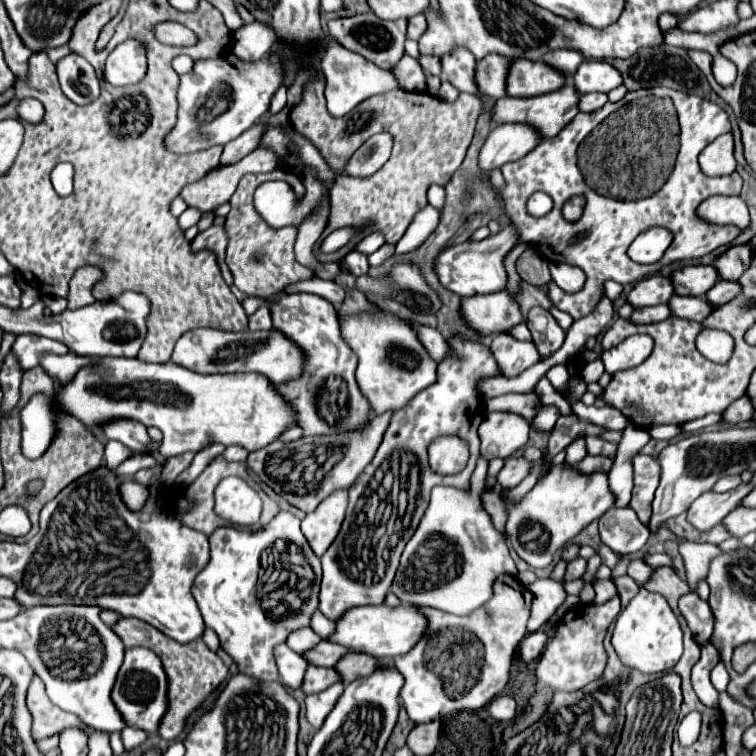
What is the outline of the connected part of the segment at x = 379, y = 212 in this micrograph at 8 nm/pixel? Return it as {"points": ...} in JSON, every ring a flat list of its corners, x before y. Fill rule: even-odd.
{"points":[[315,78,309,86,305,86,303,100,289,114,291,124,295,132,307,138,321,152,327,164,343,164,343,172,337,174,331,188,329,224,315,244,315,257,321,262,339,262,373,231,383,232,389,244,397,244,413,216,427,204,427,188,431,184,445,186,453,172,461,166,479,114,481,100,473,94,461,92,457,102,449,104,425,92,409,94,405,90,391,90,363,100,345,118,335,118,325,108,323,78],[379,132,389,132,395,136,393,154,387,160,387,166,379,168,367,178,347,176,345,166,353,152],[339,228,359,228,361,232,333,254,323,254,317,250,322,239]]}

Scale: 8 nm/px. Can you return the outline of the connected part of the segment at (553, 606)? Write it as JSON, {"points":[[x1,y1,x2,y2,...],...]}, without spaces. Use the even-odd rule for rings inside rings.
{"points":[[537,580,529,586,529,590,533,592,533,604,531,604,531,614,527,620,527,630,529,632,537,632,553,614,555,610,561,606,561,602,565,600,565,590,563,590,565,582,555,582,555,580]]}

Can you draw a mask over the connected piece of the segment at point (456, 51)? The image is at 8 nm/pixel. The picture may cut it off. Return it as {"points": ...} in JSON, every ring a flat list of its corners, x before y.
{"points":[[463,46,453,48,449,54,441,56,441,82,453,84,457,90,477,94,473,84,473,68,477,60]]}

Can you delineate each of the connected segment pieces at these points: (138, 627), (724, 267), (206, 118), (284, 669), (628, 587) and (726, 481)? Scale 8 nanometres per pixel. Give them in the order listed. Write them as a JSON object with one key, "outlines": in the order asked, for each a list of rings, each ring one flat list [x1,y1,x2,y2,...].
{"outlines":[[[121,618,113,630,117,630,117,634,121,634,121,640,125,642,125,646,145,646,149,650,153,650,163,664,163,670,167,674,167,714,161,720,158,734,167,740,177,740,183,730,185,730,185,720,187,716,221,684,227,680,227,666,223,664,223,660,211,652,205,642,201,638,189,642,189,644,179,644,173,638,165,636,163,632,159,632,157,628,149,626,143,620,135,620,135,618]],[[733,244,721,256,715,258,713,268,721,280,739,280,739,276,749,268,751,262,751,244]],[[233,54,197,60,193,72,181,76,177,124,165,136,165,148,175,154,191,154,235,140,269,110,269,102,281,86,281,74,281,60,277,56,265,56,255,64,241,62]],[[285,644,275,646,275,660,279,668,279,680,291,688,299,688,307,670,307,662]],[[631,576,617,578,615,586,617,586,617,592,621,596,621,606,625,606,629,602,629,596,635,596,639,592,639,586,637,586,637,582]],[[723,476,715,486,713,490,715,492,727,492,727,490,733,490,735,486,741,484,741,476]]]}

